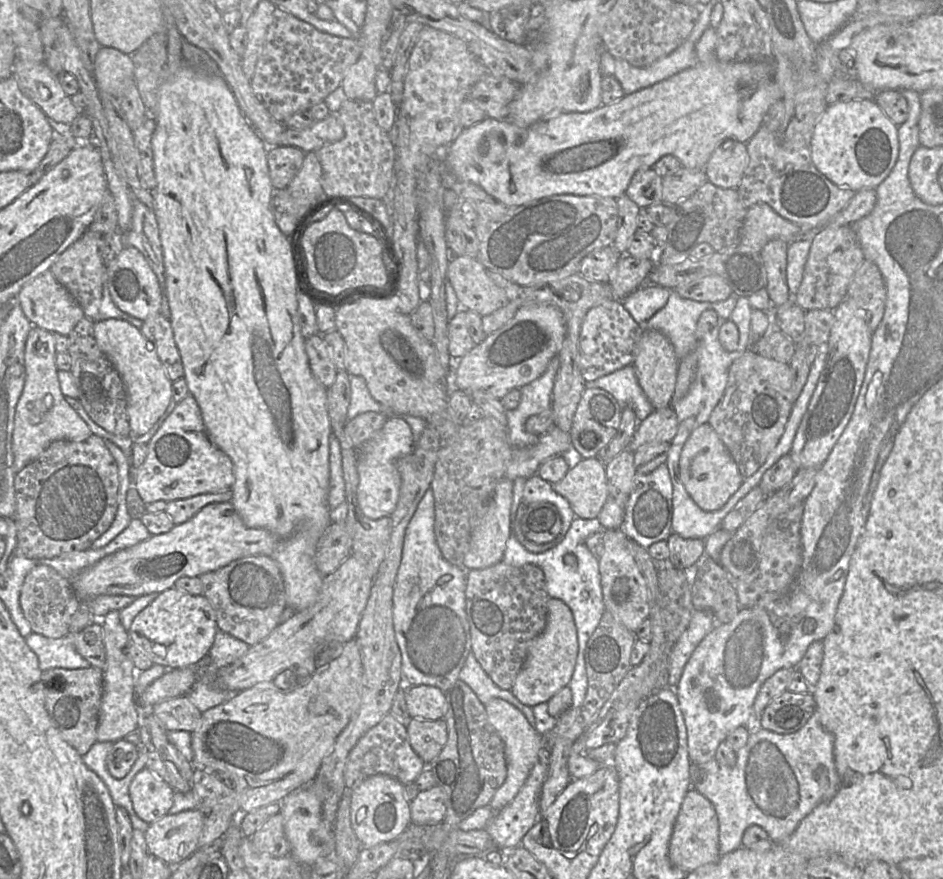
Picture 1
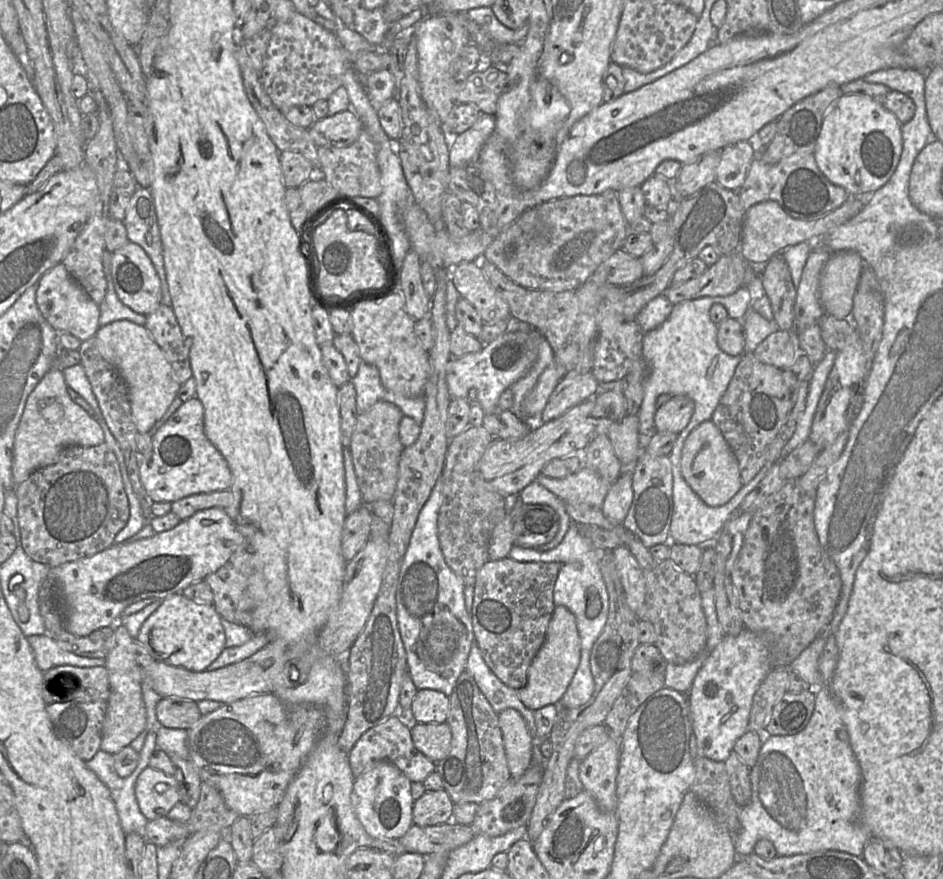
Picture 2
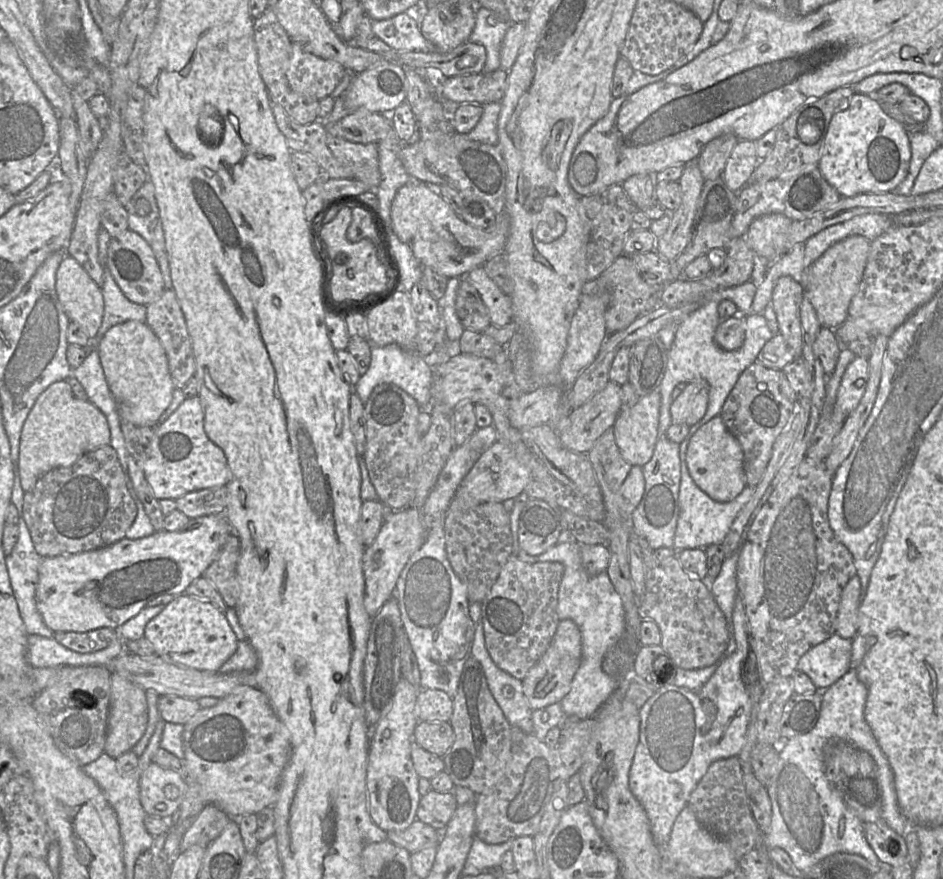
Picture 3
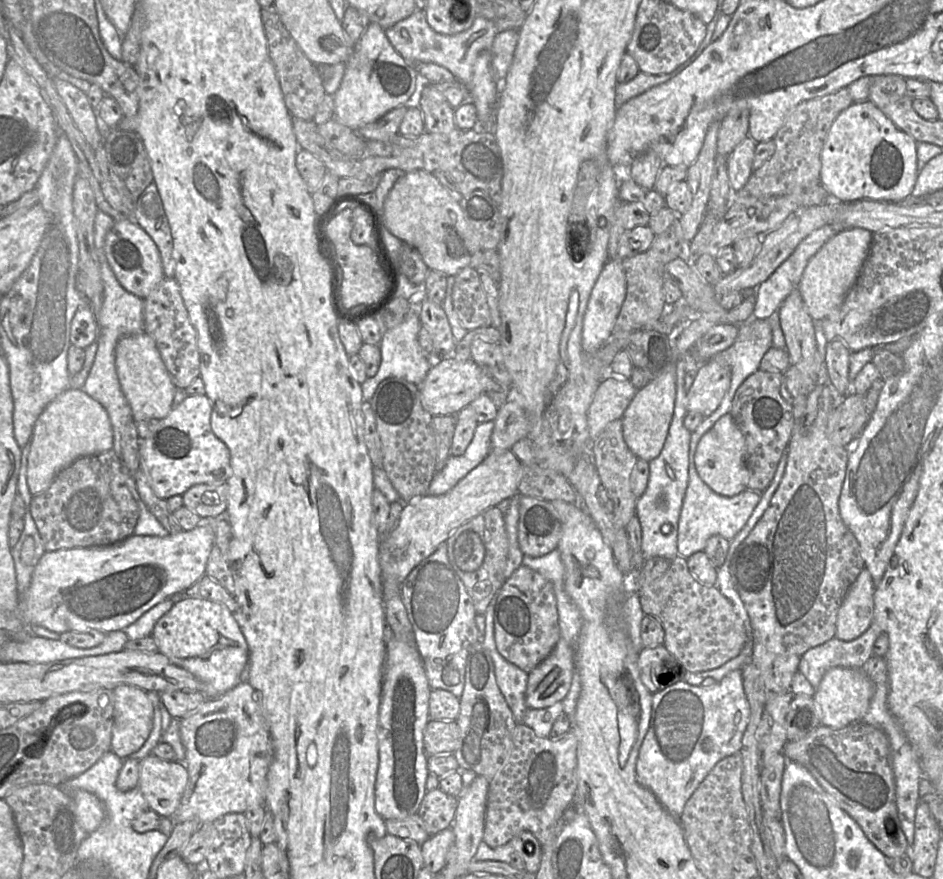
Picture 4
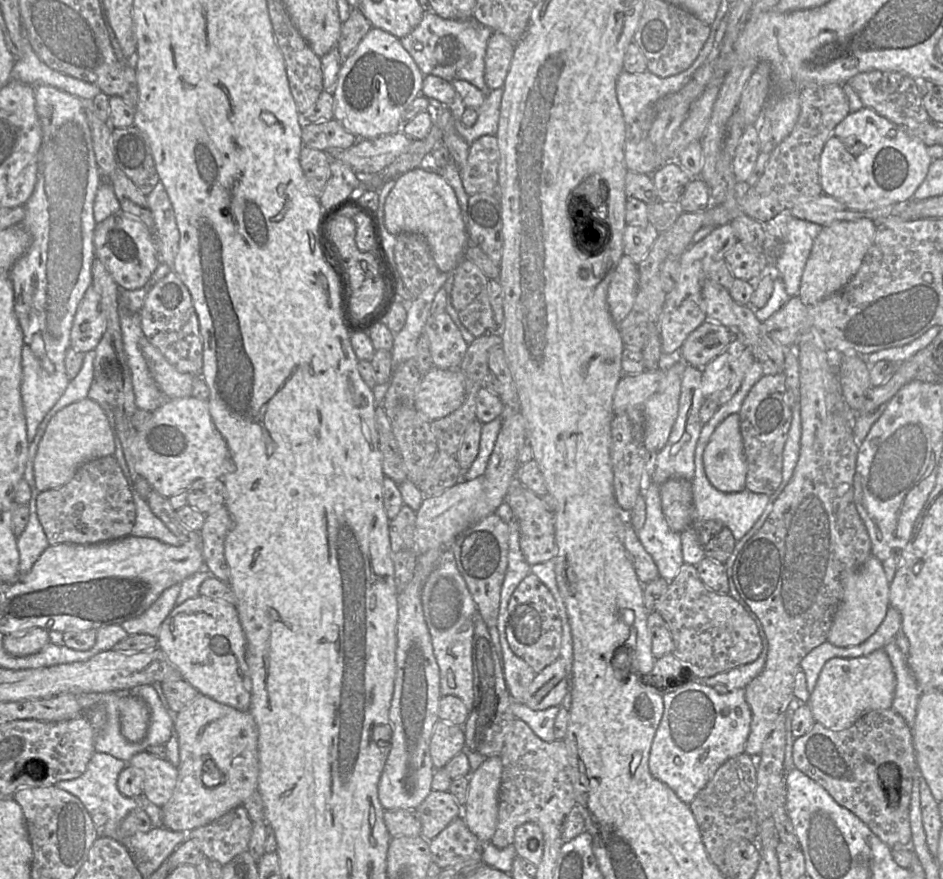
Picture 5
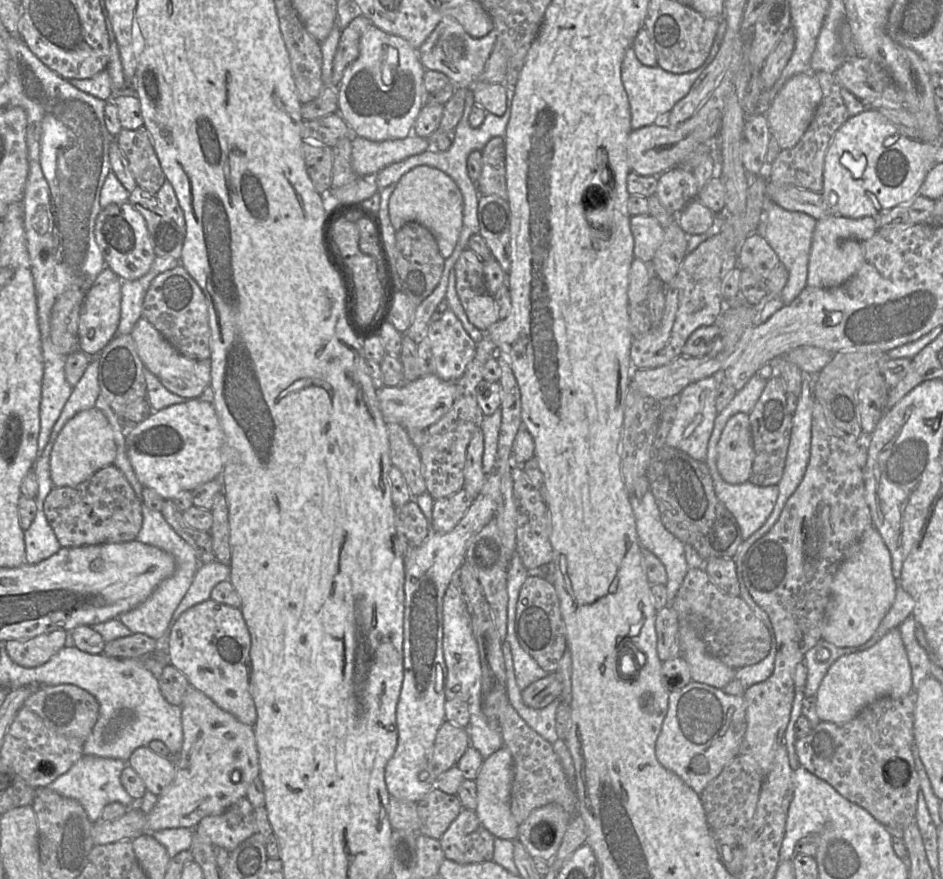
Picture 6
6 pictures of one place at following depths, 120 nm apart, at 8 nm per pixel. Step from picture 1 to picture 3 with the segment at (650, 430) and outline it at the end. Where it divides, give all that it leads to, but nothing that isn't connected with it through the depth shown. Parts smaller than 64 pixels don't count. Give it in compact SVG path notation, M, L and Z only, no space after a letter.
M704 379L688 382L682 393L672 401L670 415L672 424L693 426L705 415L709 400L709 384Z

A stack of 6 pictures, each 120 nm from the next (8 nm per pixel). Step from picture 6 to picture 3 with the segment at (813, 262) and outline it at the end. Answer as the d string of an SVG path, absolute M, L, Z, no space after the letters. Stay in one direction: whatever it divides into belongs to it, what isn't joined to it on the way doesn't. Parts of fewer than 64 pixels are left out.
M849 236L829 247L807 269L804 277L804 291L822 327L833 330L845 322L849 305L863 277L870 246L871 242L863 236Z

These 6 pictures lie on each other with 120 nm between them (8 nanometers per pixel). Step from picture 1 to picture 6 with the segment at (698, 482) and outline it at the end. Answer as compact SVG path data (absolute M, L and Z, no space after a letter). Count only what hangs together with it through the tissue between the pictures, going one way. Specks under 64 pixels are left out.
M737 413L724 427L717 444L717 469L728 484L749 480L755 457L748 414Z

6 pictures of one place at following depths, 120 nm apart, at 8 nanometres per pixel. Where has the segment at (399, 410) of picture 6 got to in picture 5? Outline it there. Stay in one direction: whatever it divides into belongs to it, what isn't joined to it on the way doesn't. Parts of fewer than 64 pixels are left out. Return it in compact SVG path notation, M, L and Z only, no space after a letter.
M432 367L423 373L415 395L418 411L435 421L457 410L465 399L465 380L460 369Z

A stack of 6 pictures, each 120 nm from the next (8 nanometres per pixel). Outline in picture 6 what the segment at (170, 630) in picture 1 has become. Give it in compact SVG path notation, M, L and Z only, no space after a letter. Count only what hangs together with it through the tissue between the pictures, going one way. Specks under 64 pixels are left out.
M209 599L186 610L172 626L168 636L168 664L177 668L190 686L205 694L219 708L241 723L254 727L257 711L250 692L250 648L251 636L241 610Z

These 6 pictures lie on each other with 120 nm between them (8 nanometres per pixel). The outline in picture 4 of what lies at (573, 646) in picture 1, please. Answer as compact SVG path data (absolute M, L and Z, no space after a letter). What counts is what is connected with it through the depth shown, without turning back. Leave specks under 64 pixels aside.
M560 637L549 656L528 673L528 708L544 709L562 701L570 689L574 671L574 649Z

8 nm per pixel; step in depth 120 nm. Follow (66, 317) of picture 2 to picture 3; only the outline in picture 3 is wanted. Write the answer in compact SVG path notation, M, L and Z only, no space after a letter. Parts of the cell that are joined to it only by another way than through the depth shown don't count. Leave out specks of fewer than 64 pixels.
M69 255L56 272L55 289L70 322L79 324L89 339L95 338L104 315L103 292Z

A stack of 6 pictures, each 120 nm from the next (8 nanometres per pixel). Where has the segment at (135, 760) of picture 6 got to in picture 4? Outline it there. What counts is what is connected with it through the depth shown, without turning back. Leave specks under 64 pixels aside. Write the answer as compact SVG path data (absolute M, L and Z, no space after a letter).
M152 754L139 761L140 789L150 810L171 818L179 807L188 782L183 762L162 760Z

